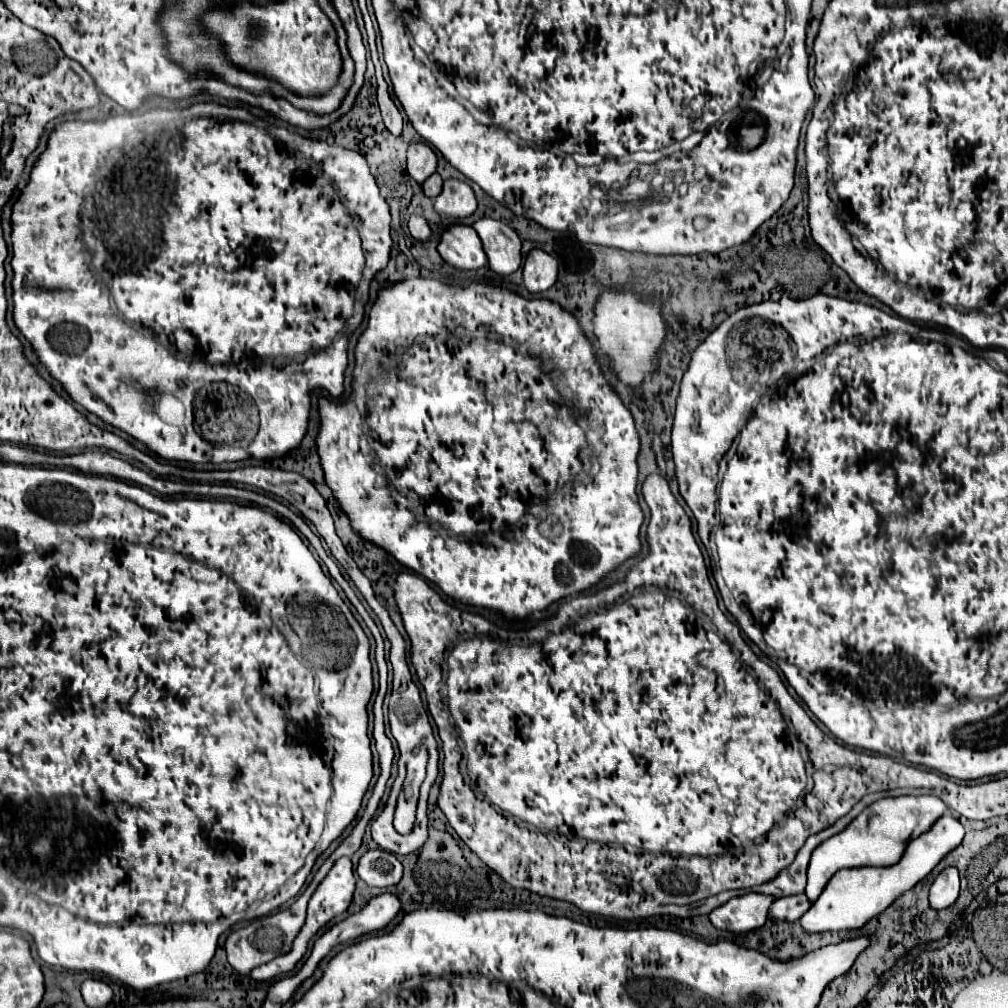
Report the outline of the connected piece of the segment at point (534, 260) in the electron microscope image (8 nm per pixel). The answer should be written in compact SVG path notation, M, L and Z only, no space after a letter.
M540 248L530 250L524 262L524 278L522 278L528 292L540 294L548 290L556 282L556 274L558 274L558 260L554 256L546 254Z

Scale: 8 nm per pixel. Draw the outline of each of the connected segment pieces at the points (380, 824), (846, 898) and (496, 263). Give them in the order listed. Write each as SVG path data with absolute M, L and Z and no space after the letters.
M396 778L392 790L390 790L390 798L384 806L384 812L372 822L372 840L386 852L392 852L392 854L412 854L416 852L420 846L424 846L426 840L422 840L422 836L418 834L410 834L410 836L402 836L394 830L392 826L392 820L394 820L394 810L396 810L396 802L398 802L398 796L402 792L402 784L404 780Z
M944 814L932 824L928 832L924 832L922 836L914 838L908 844L908 850L904 852L904 858L898 862L898 866L838 870L824 888L824 892L820 894L820 898L800 918L800 924L804 924L804 930L810 932L862 928L870 918L884 912L900 894L904 894L914 884L918 884L924 876L928 876L934 870L934 866L962 842L962 838L964 838L964 826L956 818Z
M478 218L472 228L478 232L482 244L484 244L484 252L488 256L488 266L500 274L500 276L508 276L514 270L518 270L522 256L520 256L520 238L518 234L506 226L500 220L494 218Z

